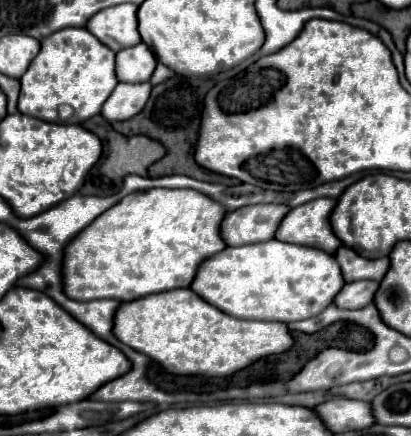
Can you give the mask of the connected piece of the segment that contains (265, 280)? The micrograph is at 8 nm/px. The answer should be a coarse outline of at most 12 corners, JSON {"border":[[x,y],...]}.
{"border":[[268,240],[206,258],[190,290],[294,322],[344,286],[336,258]]}

